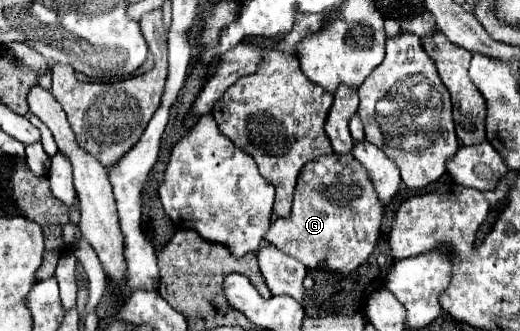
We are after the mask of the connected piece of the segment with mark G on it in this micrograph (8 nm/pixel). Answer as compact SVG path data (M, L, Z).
M338 153L322 155L322 159L308 163L300 171L292 213L288 219L278 219L270 225L266 233L266 241L270 241L282 253L304 263L306 269L328 269L338 273L352 273L376 249L382 215L384 215L384 207L376 199L374 185L370 183L366 171L362 171L358 159L354 159L354 155L338 155Z

